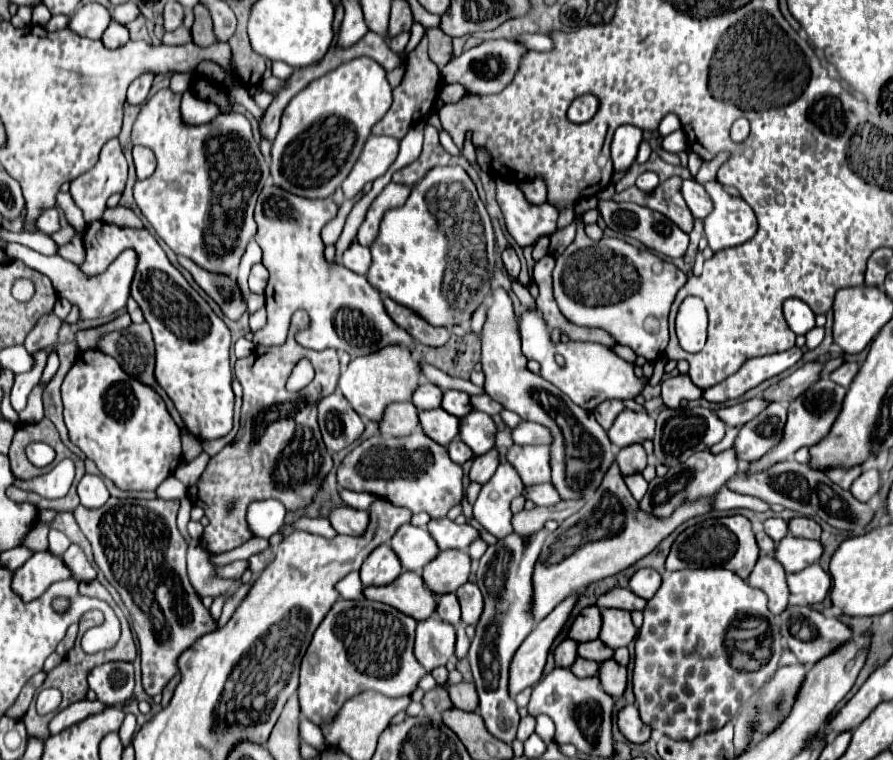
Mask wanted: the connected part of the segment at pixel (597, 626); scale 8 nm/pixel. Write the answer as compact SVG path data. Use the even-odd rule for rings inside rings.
M590 606L582 610L582 614L574 620L570 628L570 636L576 642L588 642L598 638L598 630L602 630L602 614L598 606Z

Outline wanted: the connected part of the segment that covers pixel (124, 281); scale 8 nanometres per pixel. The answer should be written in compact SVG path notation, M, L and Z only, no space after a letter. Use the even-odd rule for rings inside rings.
M6 244L6 256L10 260L22 260L26 266L46 274L52 280L58 296L68 298L72 304L76 304L80 308L80 318L98 318L98 316L108 316L116 310L122 310L130 296L130 282L134 278L134 266L138 266L138 254L134 254L134 250L124 250L106 268L106 272L98 274L96 278L86 278L86 274L82 274L82 270L78 266L74 266L72 262L68 262L60 256L54 258L54 256L38 254L22 244Z

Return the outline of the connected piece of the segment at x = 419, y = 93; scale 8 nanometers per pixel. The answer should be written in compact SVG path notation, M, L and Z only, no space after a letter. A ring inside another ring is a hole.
M424 36L422 42L408 56L406 76L404 76L402 84L398 88L394 88L394 104L386 112L386 116L374 126L372 136L392 136L396 140L402 140L412 124L424 120L434 110L434 102L436 102L438 92L440 92L442 78L440 78L440 68L430 60L430 56L426 52L426 44L428 42L426 42L426 36Z

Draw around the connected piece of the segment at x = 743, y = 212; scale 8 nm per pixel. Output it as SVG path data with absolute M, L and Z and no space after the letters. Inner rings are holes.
M708 182L708 196L714 210L704 218L704 232L712 250L744 244L756 234L756 216L742 198L724 192L720 182Z

